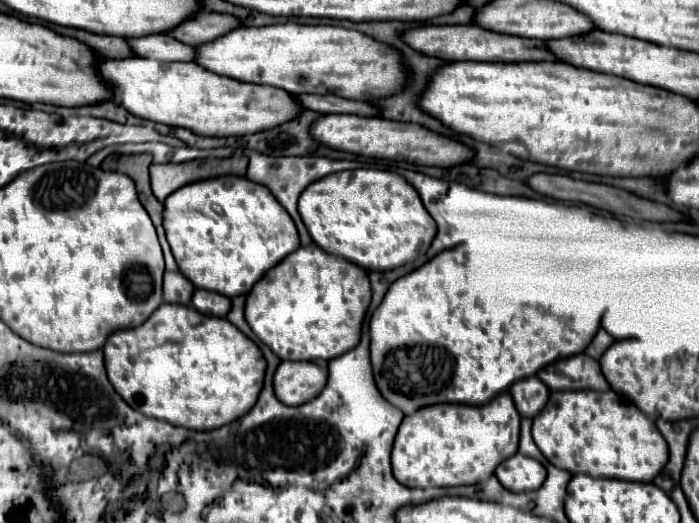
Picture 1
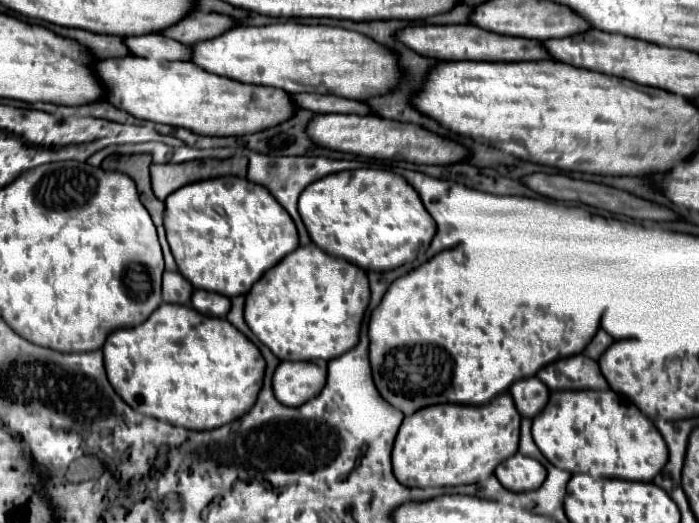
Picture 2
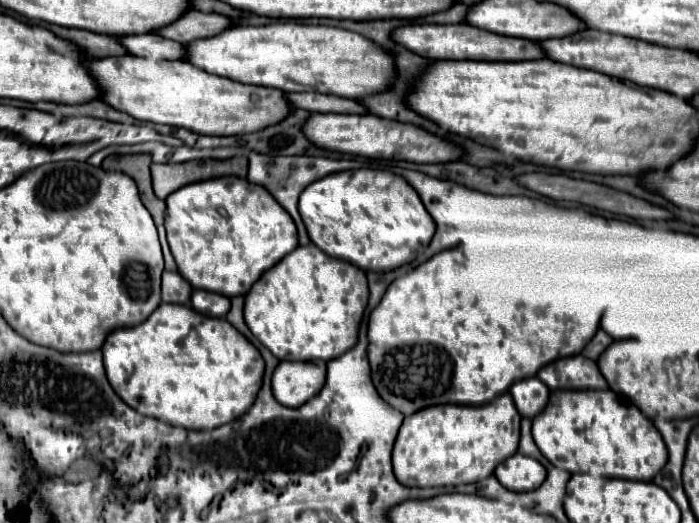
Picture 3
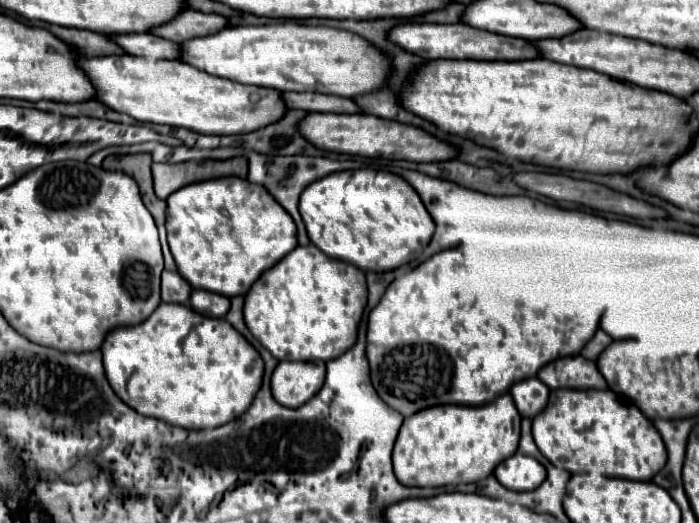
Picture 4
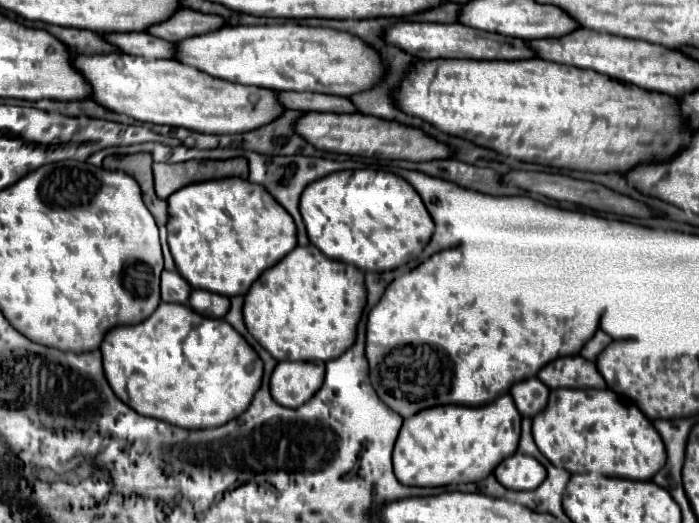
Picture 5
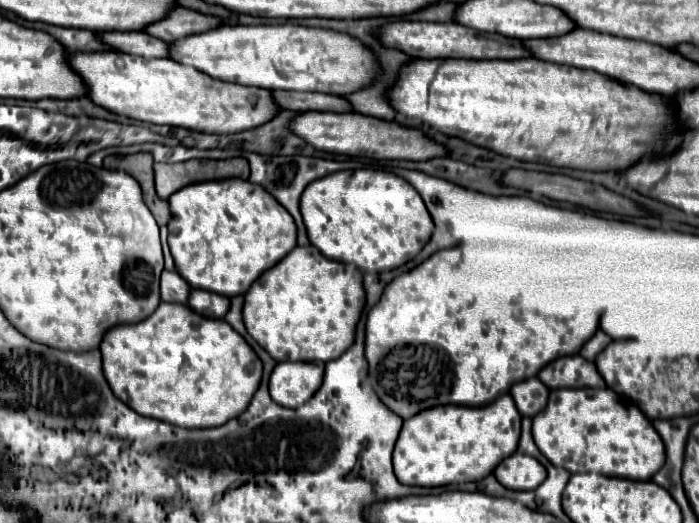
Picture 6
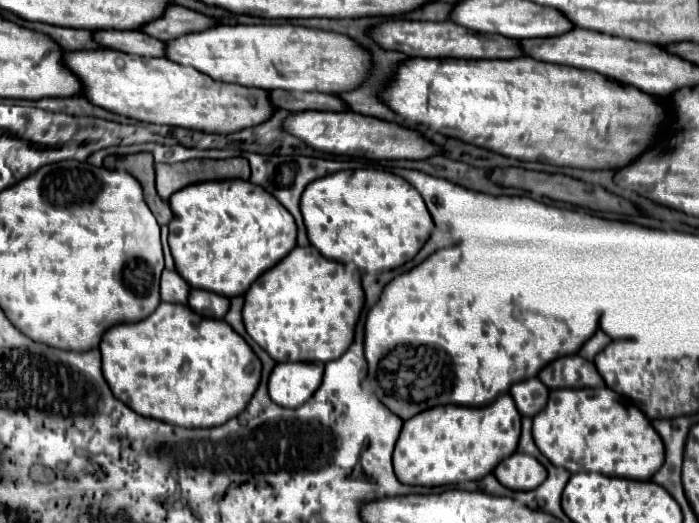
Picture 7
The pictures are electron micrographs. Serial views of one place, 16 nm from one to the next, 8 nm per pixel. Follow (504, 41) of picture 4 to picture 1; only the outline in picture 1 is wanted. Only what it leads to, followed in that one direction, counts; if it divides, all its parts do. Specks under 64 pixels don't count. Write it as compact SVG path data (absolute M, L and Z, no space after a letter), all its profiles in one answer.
M476 24L468 26L422 26L402 34L402 40L426 56L436 56L442 60L476 60L476 62L558 62L558 58L548 50L544 40L508 36L500 32L486 30Z

